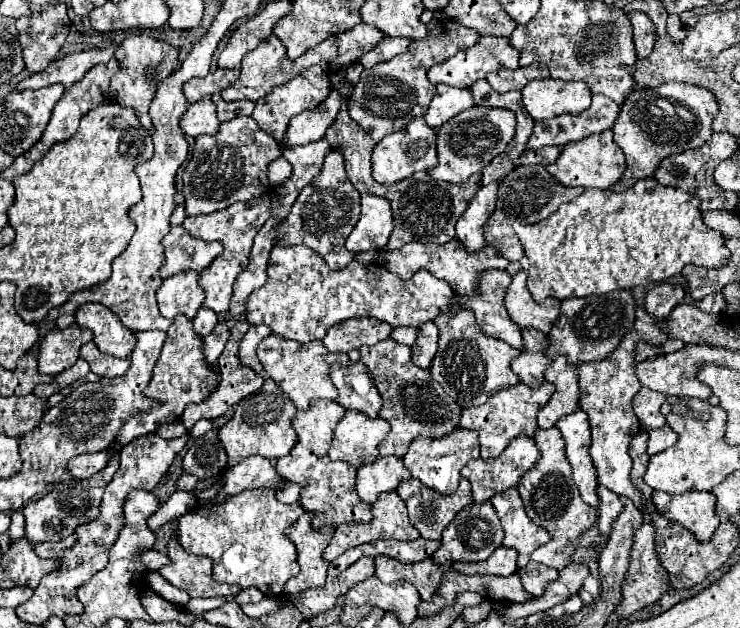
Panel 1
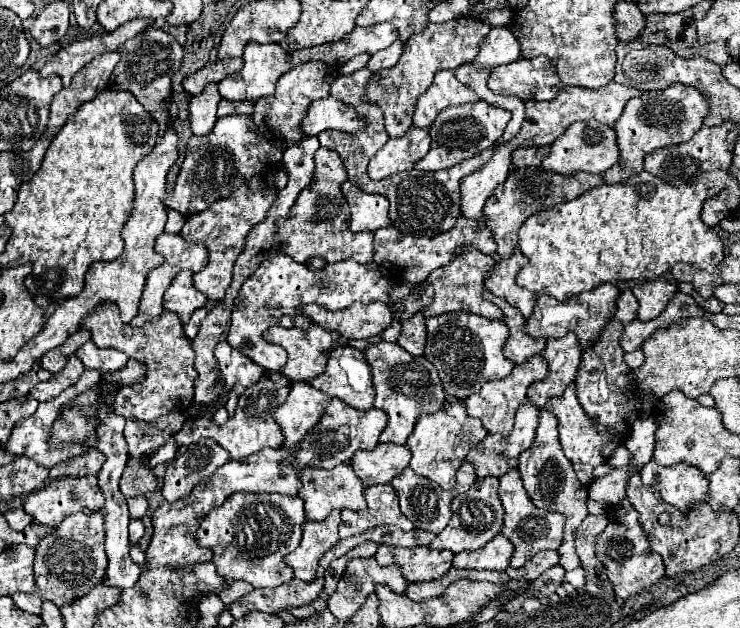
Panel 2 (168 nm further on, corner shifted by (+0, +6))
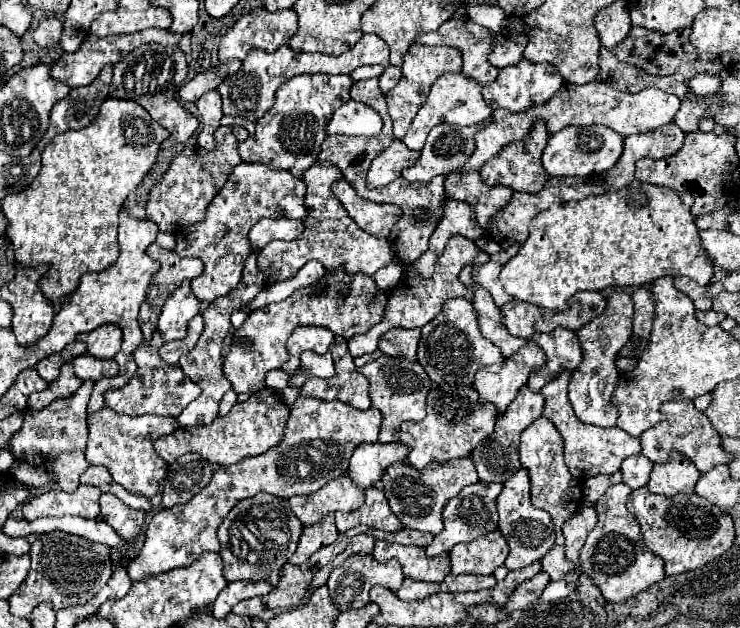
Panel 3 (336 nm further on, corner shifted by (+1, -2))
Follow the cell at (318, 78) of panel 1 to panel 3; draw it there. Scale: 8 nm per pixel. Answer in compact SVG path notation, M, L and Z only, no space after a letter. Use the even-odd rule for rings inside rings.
M303 74L303 76L295 76L289 82L281 84L275 94L275 106L267 110L263 118L257 120L255 134L249 136L245 142L241 142L239 154L243 156L245 162L261 162L271 168L283 168L283 170L289 170L291 174L301 176L313 162L317 162L321 142L327 136L325 122L329 122L335 108L339 108L341 104L349 100L351 84L353 80L349 76L333 76L333 74Z

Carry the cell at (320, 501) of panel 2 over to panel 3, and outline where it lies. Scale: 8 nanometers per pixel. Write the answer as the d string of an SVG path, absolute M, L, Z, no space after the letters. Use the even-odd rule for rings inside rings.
M343 476L343 480L331 480L321 490L309 496L293 496L289 498L293 514L303 522L303 526L319 524L323 516L333 512L355 512L363 506L365 492L353 486L351 478Z

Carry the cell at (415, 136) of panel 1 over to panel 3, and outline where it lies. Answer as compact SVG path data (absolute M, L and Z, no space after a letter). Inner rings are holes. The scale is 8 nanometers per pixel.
M393 140L387 150L383 150L371 164L367 174L369 188L383 188L385 184L393 182L401 176L401 172L413 166L419 158L419 152L409 150L401 140Z

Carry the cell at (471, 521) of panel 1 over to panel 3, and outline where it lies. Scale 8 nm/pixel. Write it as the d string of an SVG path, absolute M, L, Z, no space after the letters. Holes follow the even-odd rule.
M475 482L471 486L465 486L465 490L461 490L461 494L457 494L457 498L451 498L449 506L445 506L445 510L443 510L443 524L445 524L445 528L427 546L427 556L435 558L439 554L447 554L459 542L473 542L479 536L495 532L497 530L497 522L499 522L495 500L497 500L501 490L503 490L503 484Z

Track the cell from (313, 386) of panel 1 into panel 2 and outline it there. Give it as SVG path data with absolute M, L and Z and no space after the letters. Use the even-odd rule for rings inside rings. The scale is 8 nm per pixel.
M310 324L310 330L286 330L272 326L264 334L264 340L280 344L288 352L288 362L282 374L292 382L308 382L310 378L322 374L322 370L326 368L324 350L332 348L336 338L338 334L318 324Z

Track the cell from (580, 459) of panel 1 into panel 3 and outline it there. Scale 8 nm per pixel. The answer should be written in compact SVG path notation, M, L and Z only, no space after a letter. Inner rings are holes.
M563 372L557 380L545 384L545 388L541 390L541 394L545 396L545 410L543 416L549 418L555 428L559 430L559 434L563 436L565 442L565 464L569 468L569 472L579 480L585 482L591 476L597 474L611 474L617 472L621 468L621 462L627 456L633 456L637 452L641 452L641 442L635 436L629 436L625 430L621 428L601 428L601 426L591 426L591 424L583 424L573 408L571 402L567 398L567 386L571 380L571 372Z

